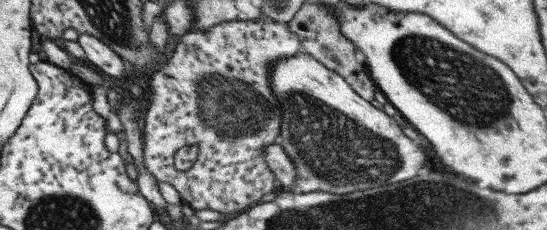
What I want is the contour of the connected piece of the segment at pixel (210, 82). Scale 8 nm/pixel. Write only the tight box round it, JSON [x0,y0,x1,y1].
[143,17,303,214]

